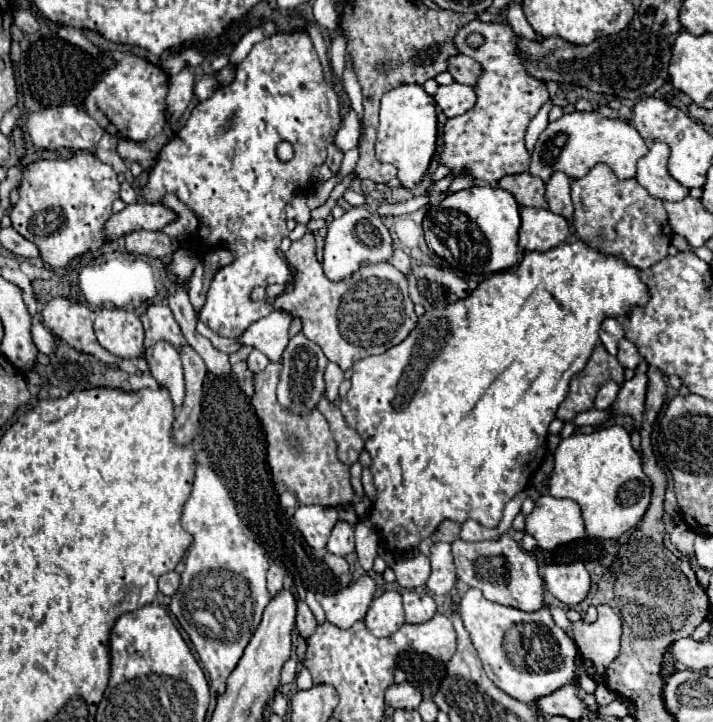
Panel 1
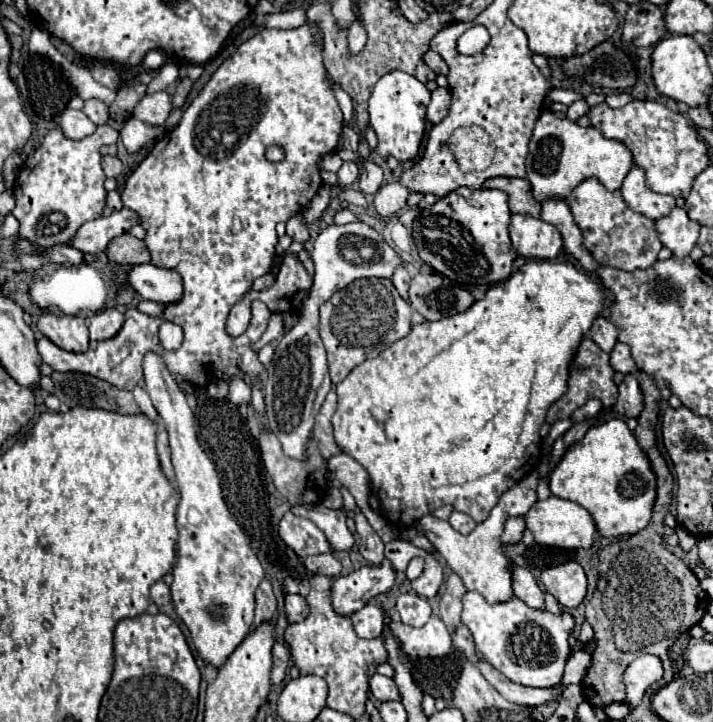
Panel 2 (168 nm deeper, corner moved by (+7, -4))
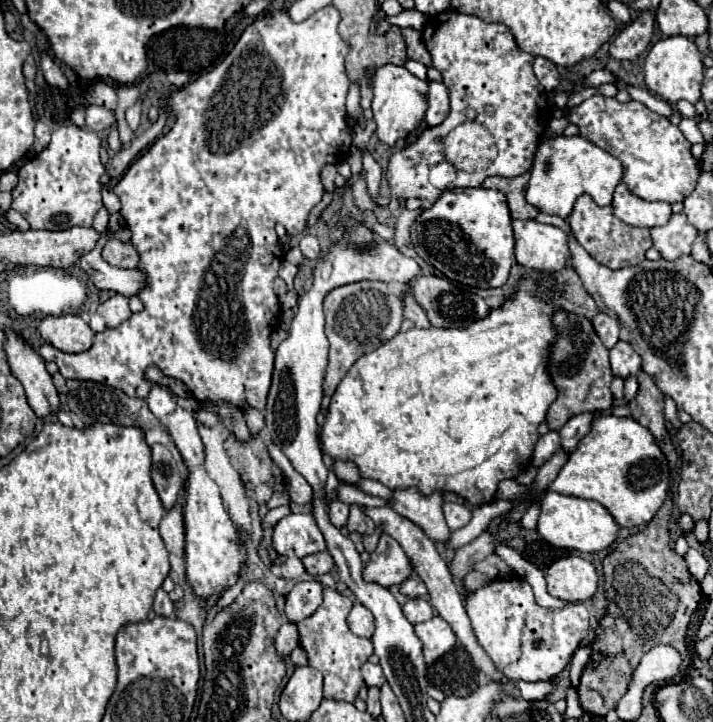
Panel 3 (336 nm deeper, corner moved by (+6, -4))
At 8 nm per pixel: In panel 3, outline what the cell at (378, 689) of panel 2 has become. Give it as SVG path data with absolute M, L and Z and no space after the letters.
M372 662L362 664L362 676L364 676L366 686L382 686L386 682L382 668L378 664L372 664Z

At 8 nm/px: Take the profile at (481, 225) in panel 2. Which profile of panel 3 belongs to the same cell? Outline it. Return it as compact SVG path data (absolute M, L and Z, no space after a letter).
M454 188L444 190L436 204L424 210L412 224L412 244L422 260L440 270L446 278L474 288L498 288L508 280L514 264L514 232L506 196L488 188Z

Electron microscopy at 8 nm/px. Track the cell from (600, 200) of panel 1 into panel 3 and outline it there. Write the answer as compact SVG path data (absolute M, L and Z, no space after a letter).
M588 194L580 196L574 204L574 210L568 218L570 230L576 238L576 242L600 264L608 266L608 268L626 268L626 266L636 266L644 260L646 250L652 246L650 240L650 230L648 228L636 228L630 226L626 222L620 222L614 212L612 206L598 206Z

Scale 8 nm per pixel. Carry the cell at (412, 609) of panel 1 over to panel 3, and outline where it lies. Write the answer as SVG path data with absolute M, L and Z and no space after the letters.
M410 598L404 606L404 616L412 622L412 624L418 624L418 622L426 622L434 616L434 610L430 606L430 602L426 598Z

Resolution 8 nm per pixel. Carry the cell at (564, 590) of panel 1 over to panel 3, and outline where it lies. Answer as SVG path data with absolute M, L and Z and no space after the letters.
M580 556L556 560L546 570L548 592L568 602L588 600L598 588L598 572L592 562Z

